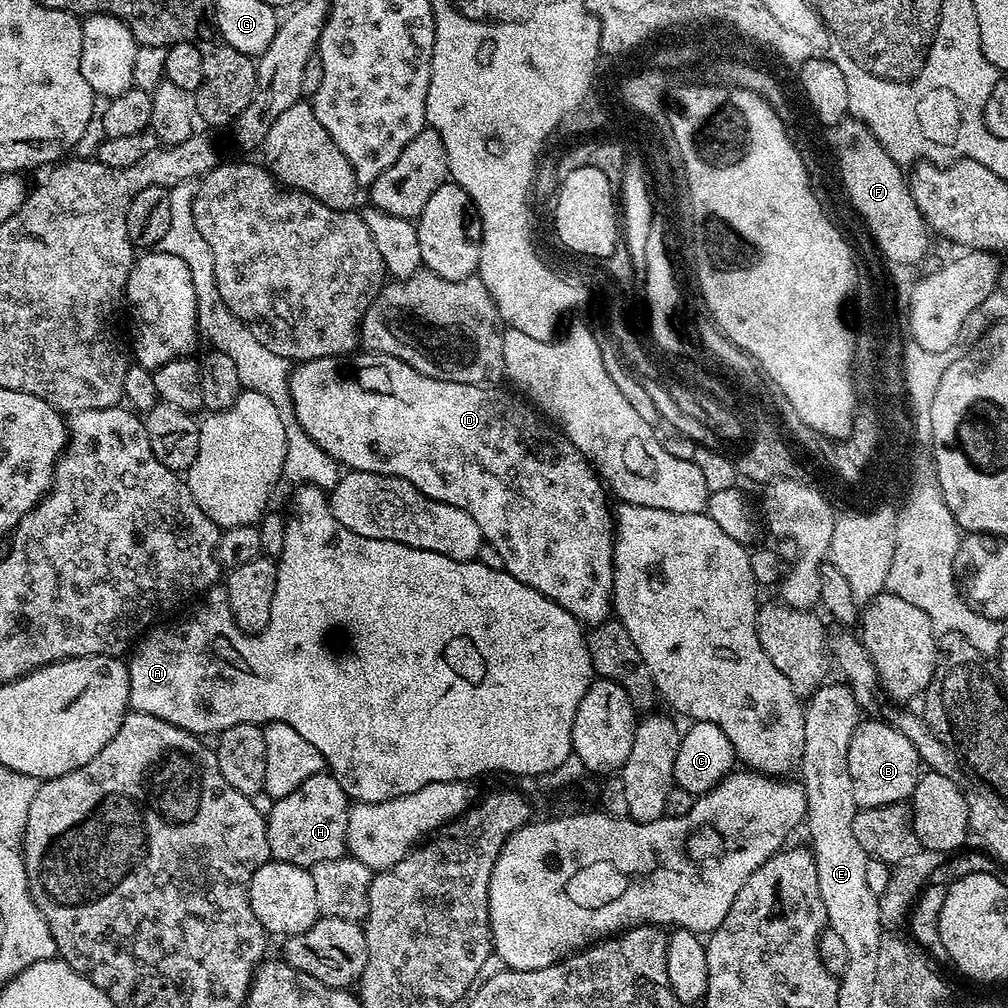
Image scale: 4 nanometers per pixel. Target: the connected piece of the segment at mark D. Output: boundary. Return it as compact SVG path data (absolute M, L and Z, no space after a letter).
M364 350L361 353L361 356L348 354L343 358L327 356L317 360L306 360L297 363L291 369L288 377L288 393L292 399L290 412L296 417L302 430L306 430L306 434L318 444L322 451L333 456L337 464L345 469L354 472L377 472L383 476L397 476L410 482L417 490L432 500L466 510L466 514L470 514L470 518L474 518L474 522L478 522L478 530L484 535L484 543L494 546L494 550L498 550L498 554L502 554L504 571L509 572L514 578L518 578L518 582L538 590L538 594L550 598L558 606L562 606L574 619L579 620L581 625L595 626L609 619L614 608L612 602L614 512L610 504L608 508L609 497L606 495L605 485L586 457L563 435L557 434L555 431L552 433L547 428L549 425L527 403L524 403L525 405L519 404L514 397L499 392L501 390L499 387L446 382L438 378L430 378L426 374L414 370L406 362L402 362L398 358L388 357L381 352Z

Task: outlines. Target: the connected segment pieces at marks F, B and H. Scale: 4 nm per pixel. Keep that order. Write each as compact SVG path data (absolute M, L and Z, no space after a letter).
M851 116L838 123L832 137L834 151L838 155L837 173L839 179L842 178L845 197L858 204L858 208L864 212L878 242L890 258L900 262L916 260L916 252L924 250L924 235L930 230L922 230L920 219L923 215L914 202L901 165L890 158L870 128Z
M868 720L856 725L850 738L848 765L850 782L854 782L854 802L857 809L886 806L907 801L922 775L922 765L918 750L894 726L880 720Z
M327 771L306 778L298 790L286 794L286 798L274 800L274 810L270 810L266 817L269 857L309 870L318 862L337 860L345 855L348 846L346 822L349 807L350 797Z

